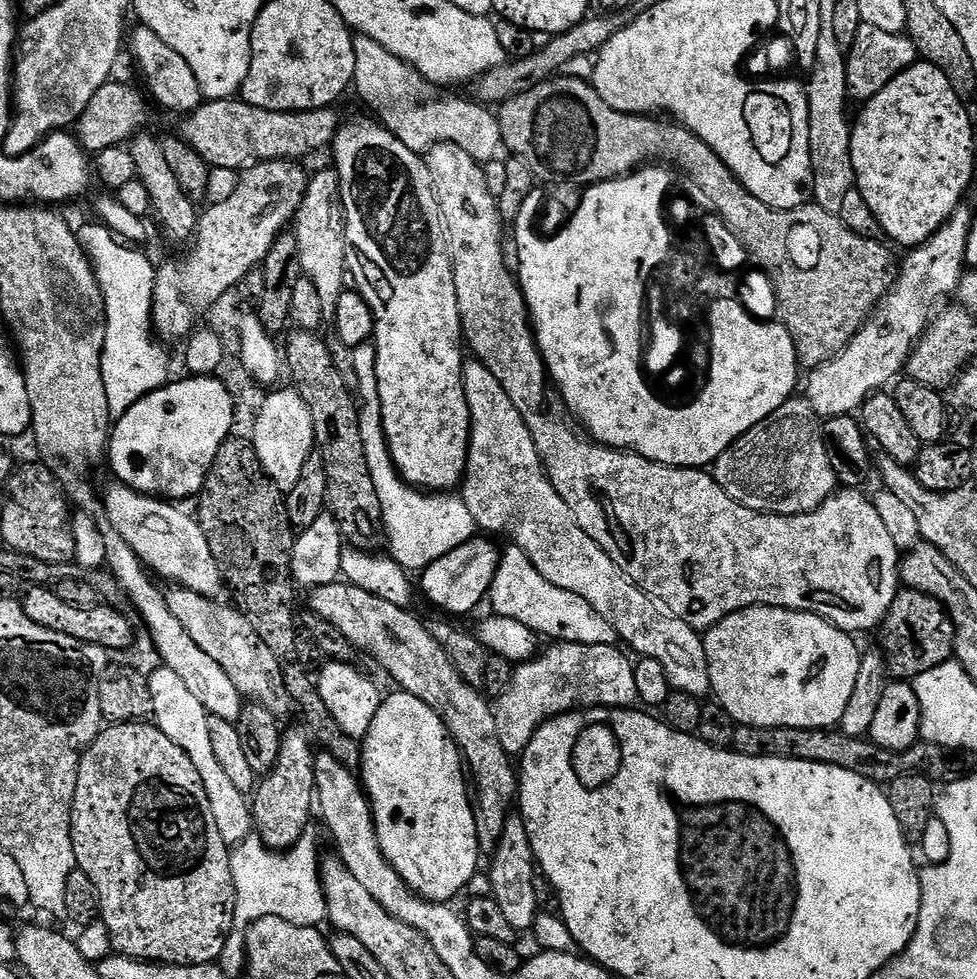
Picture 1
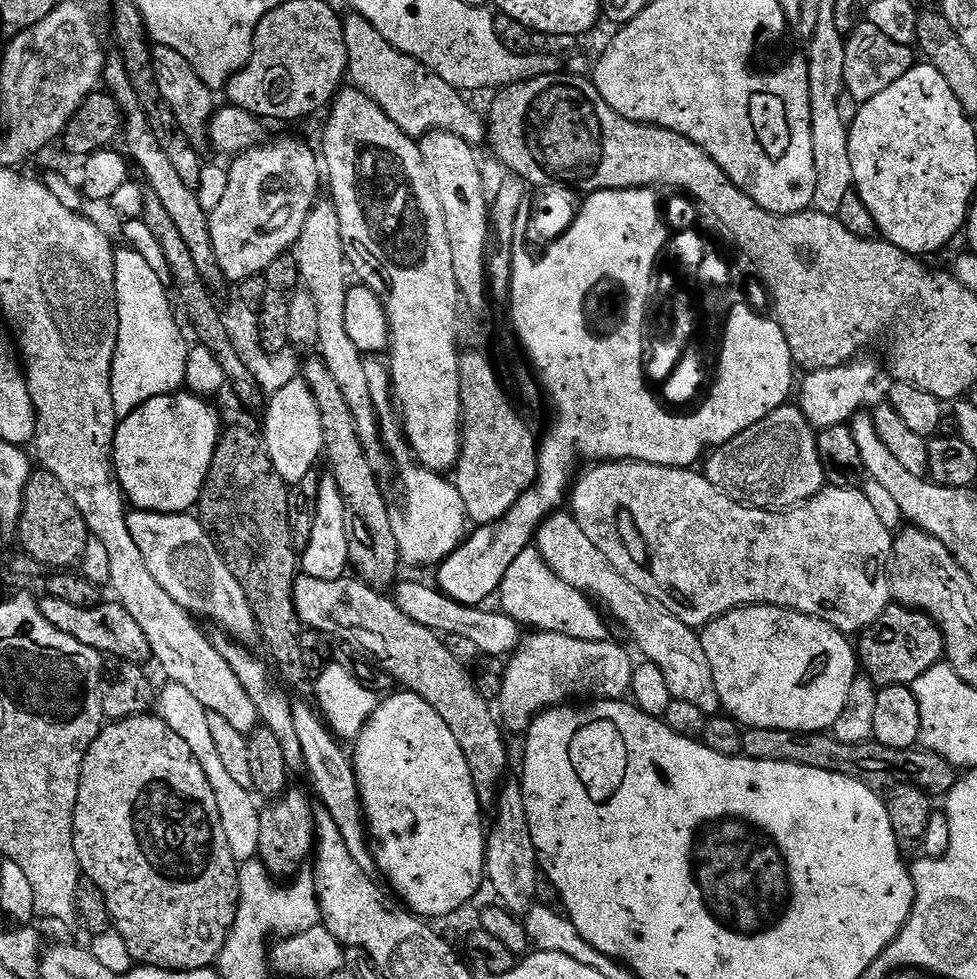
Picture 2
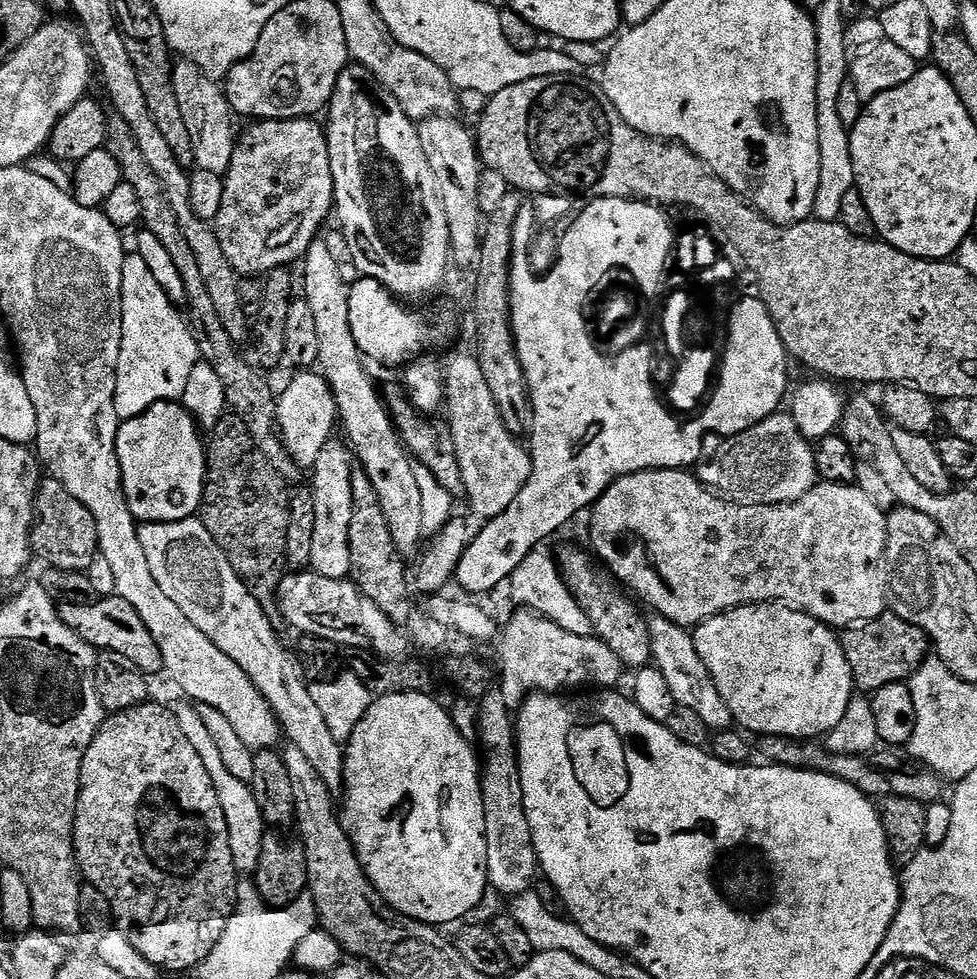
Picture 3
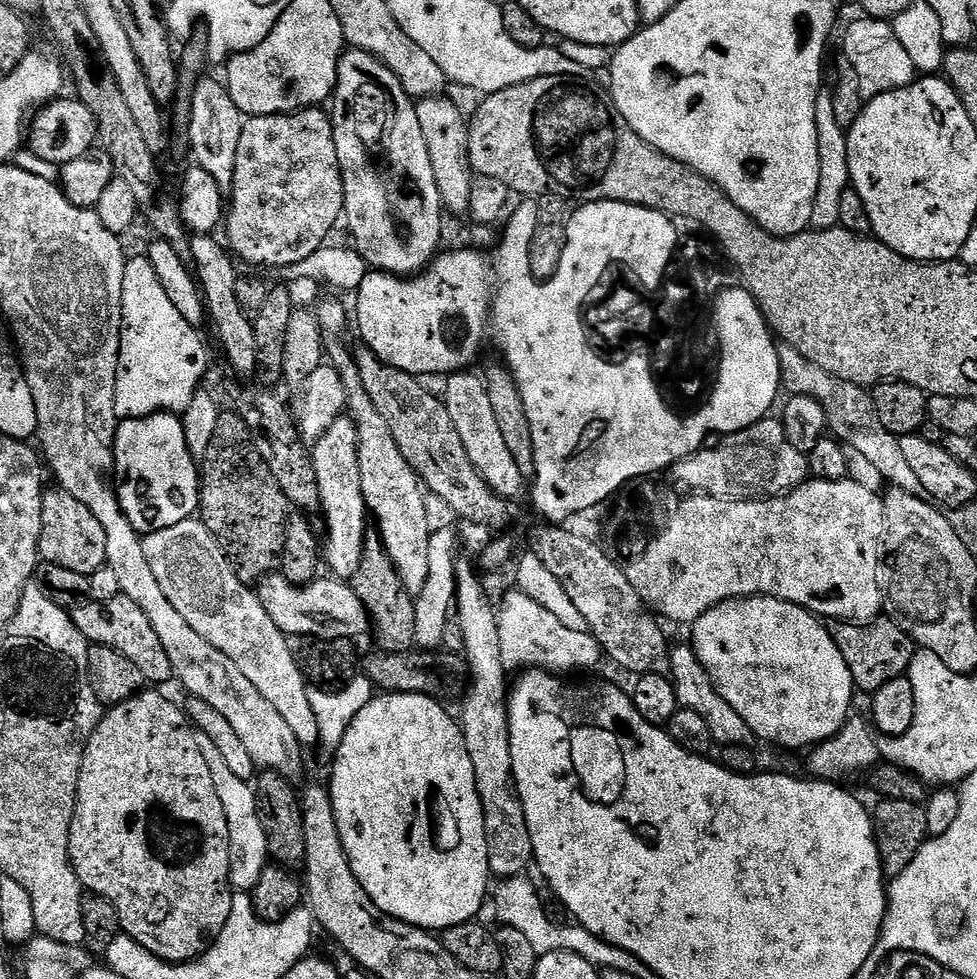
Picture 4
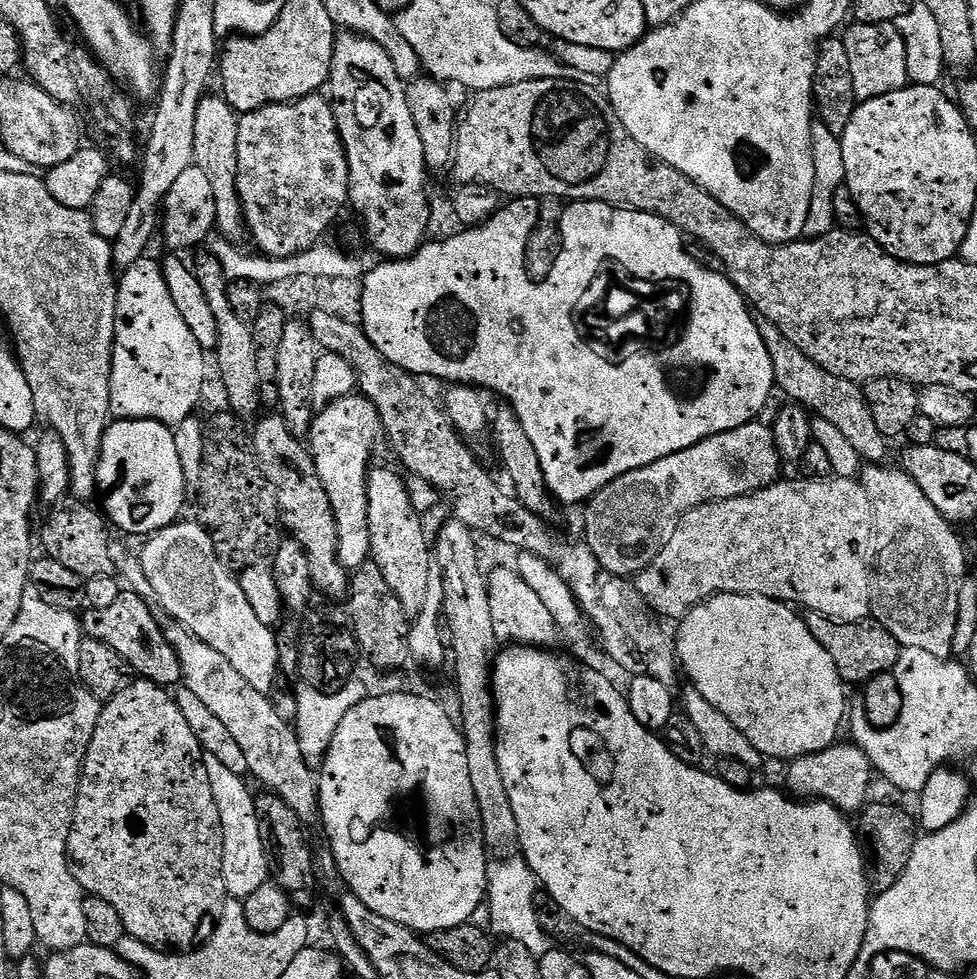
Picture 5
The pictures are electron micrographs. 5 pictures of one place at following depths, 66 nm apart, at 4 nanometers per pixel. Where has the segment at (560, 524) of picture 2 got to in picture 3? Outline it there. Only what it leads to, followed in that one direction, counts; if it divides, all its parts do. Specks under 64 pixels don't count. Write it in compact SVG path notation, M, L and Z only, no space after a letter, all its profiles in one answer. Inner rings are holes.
M659 614L648 620L648 629L652 643L652 660L655 667L660 668L662 675L666 677L666 683L670 685L670 694L674 694L677 705L694 710L694 714L699 714L702 722L706 722L706 726L713 733L731 729L734 721L730 714L730 706L726 706L722 694L718 694L718 686L714 686L714 678L710 678L710 670L706 670L706 662L698 658L692 632Z

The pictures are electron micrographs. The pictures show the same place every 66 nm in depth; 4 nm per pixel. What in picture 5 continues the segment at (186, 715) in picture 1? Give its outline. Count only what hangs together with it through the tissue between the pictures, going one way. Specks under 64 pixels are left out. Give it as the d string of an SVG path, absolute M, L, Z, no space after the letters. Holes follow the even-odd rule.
M205 755L204 761L206 770L212 775L214 802L218 802L222 818L226 890L229 897L244 901L247 896L254 894L254 890L258 890L258 886L269 883L270 880L270 852L266 847L266 832L262 827L262 817L256 810L254 792L244 785L245 777L226 770L226 766L214 756Z

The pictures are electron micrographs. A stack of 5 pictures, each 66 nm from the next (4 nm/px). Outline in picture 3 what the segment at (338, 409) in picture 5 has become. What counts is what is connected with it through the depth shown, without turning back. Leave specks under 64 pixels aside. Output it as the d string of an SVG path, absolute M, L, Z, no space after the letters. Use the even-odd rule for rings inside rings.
M333 438L328 441L326 446L322 446L322 454L318 454L318 458L312 463L310 469L312 481L310 481L310 487L314 494L314 514L316 515L316 521L314 522L314 543L310 550L310 568L311 571L322 574L322 578L334 578L335 580L347 580L352 574L352 563L350 562L350 514L352 513L352 473L354 471L353 461L350 459L350 452L343 443L338 442L339 439Z

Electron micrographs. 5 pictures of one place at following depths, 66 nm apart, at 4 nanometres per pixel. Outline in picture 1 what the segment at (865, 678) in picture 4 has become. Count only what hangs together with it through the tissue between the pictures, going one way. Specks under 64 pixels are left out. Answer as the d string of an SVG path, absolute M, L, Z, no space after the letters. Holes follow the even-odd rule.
M913 588L897 591L890 610L884 615L884 623L878 629L880 635L879 651L883 652L884 660L888 663L888 675L900 682L911 682L917 676L926 674L926 670L934 670L934 666L942 666L953 659L956 650L956 631L948 611L930 594L922 594Z

